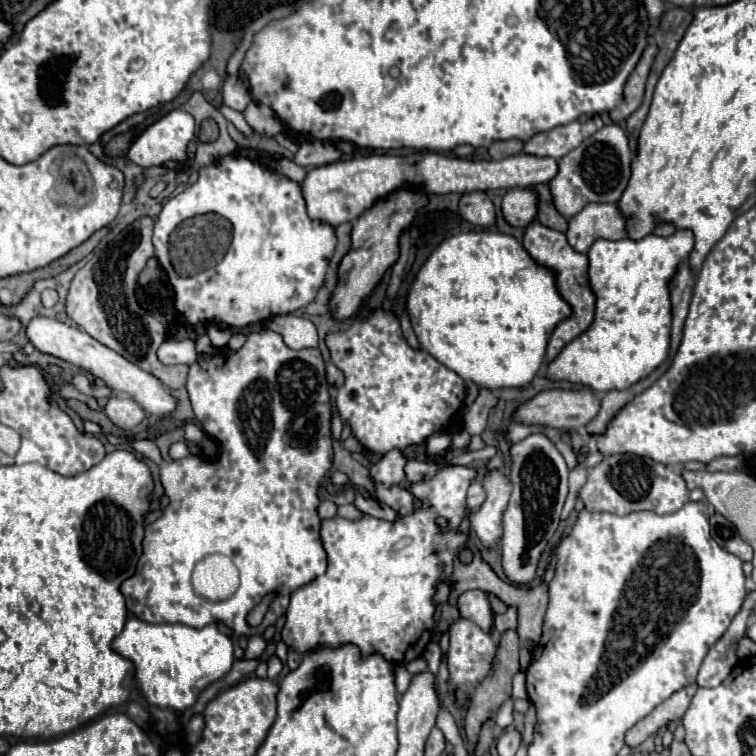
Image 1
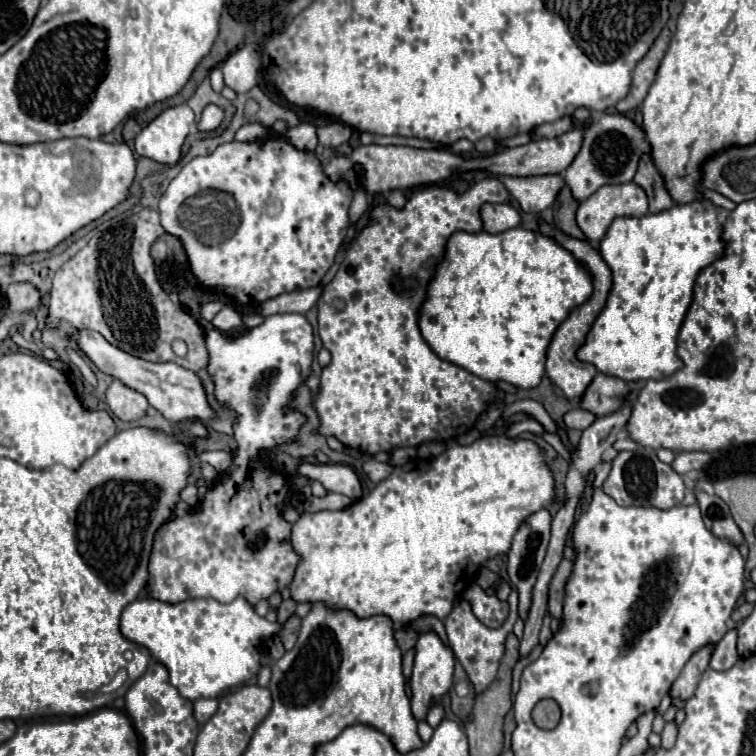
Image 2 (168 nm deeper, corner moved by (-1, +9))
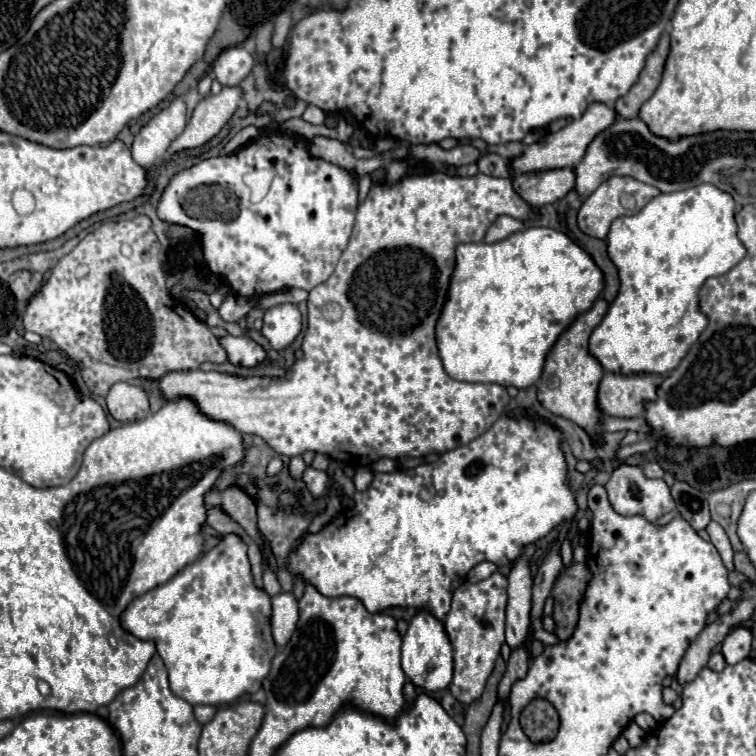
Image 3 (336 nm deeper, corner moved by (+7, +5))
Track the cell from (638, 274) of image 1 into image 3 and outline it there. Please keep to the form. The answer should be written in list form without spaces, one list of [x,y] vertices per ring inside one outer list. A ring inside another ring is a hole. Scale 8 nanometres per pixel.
[[[702,183],[684,191],[660,193],[644,209],[634,215],[618,217],[608,233],[608,255],[618,267],[620,291],[610,305],[602,323],[590,335],[590,353],[598,357],[602,367],[612,373],[670,373],[684,359],[692,343],[708,325],[708,317],[700,311],[698,293],[706,279],[728,273],[746,257],[746,249],[738,239],[734,219],[734,199],[730,193]]]

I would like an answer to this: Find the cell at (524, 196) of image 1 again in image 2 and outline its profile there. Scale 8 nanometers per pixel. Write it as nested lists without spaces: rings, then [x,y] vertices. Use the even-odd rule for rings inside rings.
[[[560,175],[500,177],[500,181],[526,213],[540,213],[548,209],[554,203],[558,191],[564,187],[564,179]]]

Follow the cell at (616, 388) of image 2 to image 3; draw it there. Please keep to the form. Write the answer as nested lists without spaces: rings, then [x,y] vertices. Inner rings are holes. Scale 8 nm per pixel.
[[[606,371],[598,389],[598,407],[610,417],[638,417],[646,403],[656,401],[656,389],[664,375],[622,375]]]

